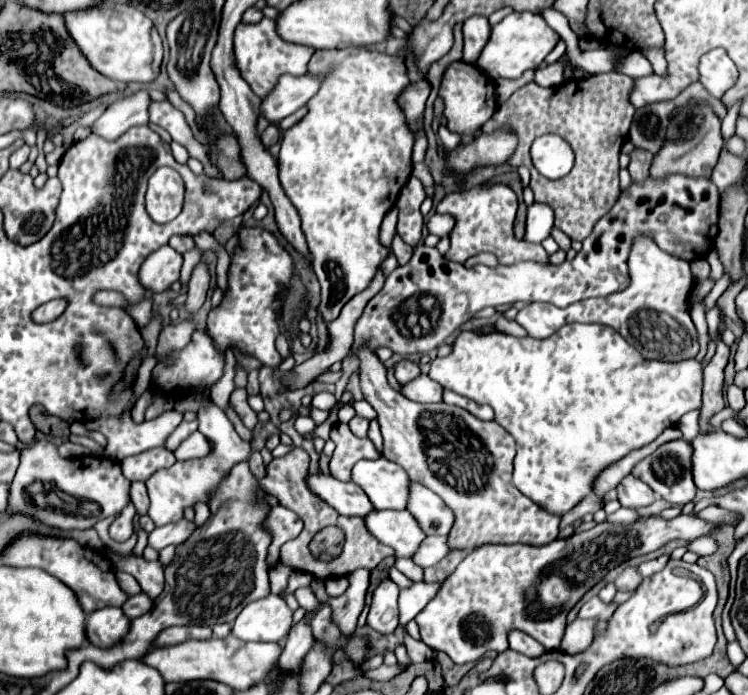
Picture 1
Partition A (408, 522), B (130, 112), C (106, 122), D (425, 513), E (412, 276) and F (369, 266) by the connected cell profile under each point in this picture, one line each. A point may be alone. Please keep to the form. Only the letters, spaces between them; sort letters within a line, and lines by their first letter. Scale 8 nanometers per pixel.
A
B C
D
E
F

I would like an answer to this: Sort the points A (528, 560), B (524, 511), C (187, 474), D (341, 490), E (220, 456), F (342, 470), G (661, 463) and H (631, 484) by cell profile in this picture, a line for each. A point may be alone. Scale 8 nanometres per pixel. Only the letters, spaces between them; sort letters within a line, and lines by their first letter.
A
B
C E
D
F
G
H

